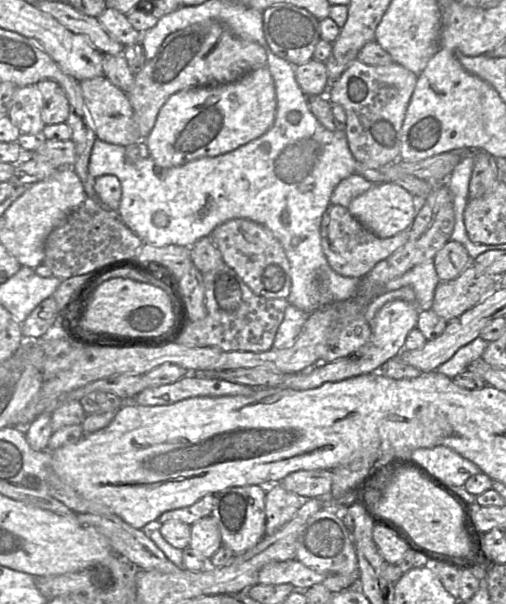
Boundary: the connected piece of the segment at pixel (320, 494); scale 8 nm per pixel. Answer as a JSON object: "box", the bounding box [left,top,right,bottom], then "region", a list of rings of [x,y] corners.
{"box":[279,470,332,500],"region":[[[300,470],[288,474],[279,482],[286,490],[303,500],[327,498],[332,489],[331,470]]]}

